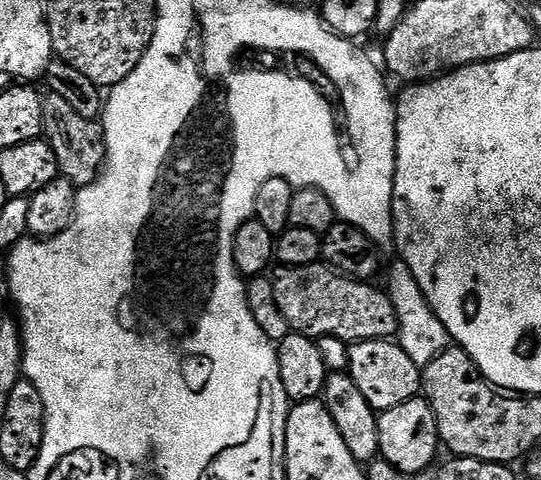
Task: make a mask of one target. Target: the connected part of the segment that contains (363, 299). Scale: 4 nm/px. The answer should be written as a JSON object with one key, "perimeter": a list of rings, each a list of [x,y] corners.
{"perimeter":[[[326,264],[279,266],[271,283],[277,295],[277,308],[289,320],[292,331],[316,340],[336,338],[348,344],[369,340],[391,340],[398,335],[399,321],[386,289],[379,290],[367,280],[348,278]]]}

